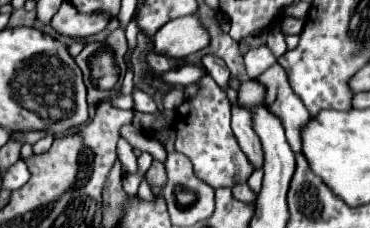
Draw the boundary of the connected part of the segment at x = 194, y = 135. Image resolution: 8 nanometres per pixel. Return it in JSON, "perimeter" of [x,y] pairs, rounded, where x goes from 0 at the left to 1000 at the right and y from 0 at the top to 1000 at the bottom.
{"perimeter":[[[551,316],[530,368],[530,421],[497,439],[470,500],[465,570],[476,570],[476,667],[503,675],[524,719],[524,763],[573,825],[627,825],[638,807],[670,798],[686,728],[670,711],[659,667],[649,667],[649,640],[627,588],[622,439],[611,404],[562,333],[562,316]]]}

